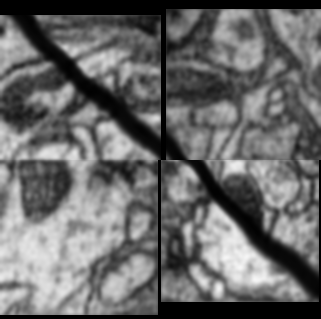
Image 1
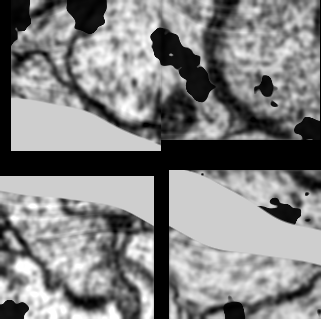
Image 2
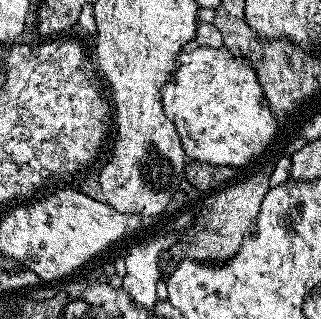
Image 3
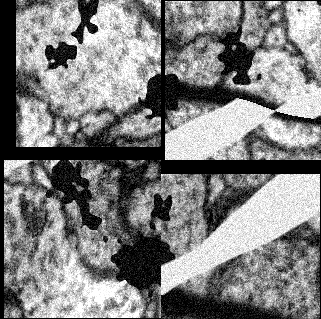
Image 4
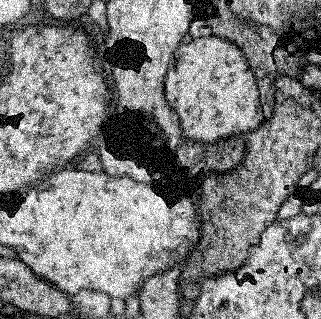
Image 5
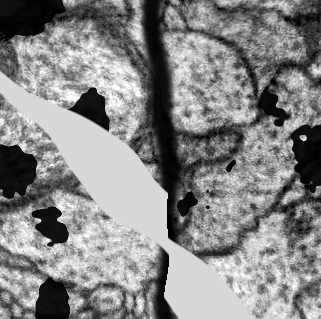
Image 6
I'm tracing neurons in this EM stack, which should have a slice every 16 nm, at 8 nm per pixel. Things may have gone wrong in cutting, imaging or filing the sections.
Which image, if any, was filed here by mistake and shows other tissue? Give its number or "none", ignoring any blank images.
1

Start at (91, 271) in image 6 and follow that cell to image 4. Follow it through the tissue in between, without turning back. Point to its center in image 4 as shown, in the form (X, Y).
(106, 47)

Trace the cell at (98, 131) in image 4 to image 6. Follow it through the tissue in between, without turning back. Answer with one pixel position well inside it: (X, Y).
(106, 298)

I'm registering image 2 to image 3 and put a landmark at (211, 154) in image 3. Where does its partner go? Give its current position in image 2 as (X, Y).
(129, 114)

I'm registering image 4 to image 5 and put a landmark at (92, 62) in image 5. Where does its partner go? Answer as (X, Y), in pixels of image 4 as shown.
(235, 269)

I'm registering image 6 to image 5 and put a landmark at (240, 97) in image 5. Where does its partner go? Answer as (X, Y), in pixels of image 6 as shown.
(231, 94)

